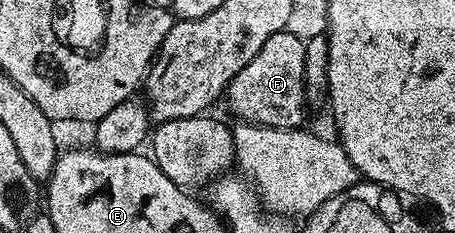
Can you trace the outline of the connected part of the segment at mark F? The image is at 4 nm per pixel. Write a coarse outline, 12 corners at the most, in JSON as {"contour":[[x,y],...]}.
{"contour":[[274,33],[226,92],[237,120],[305,126],[304,46]]}

